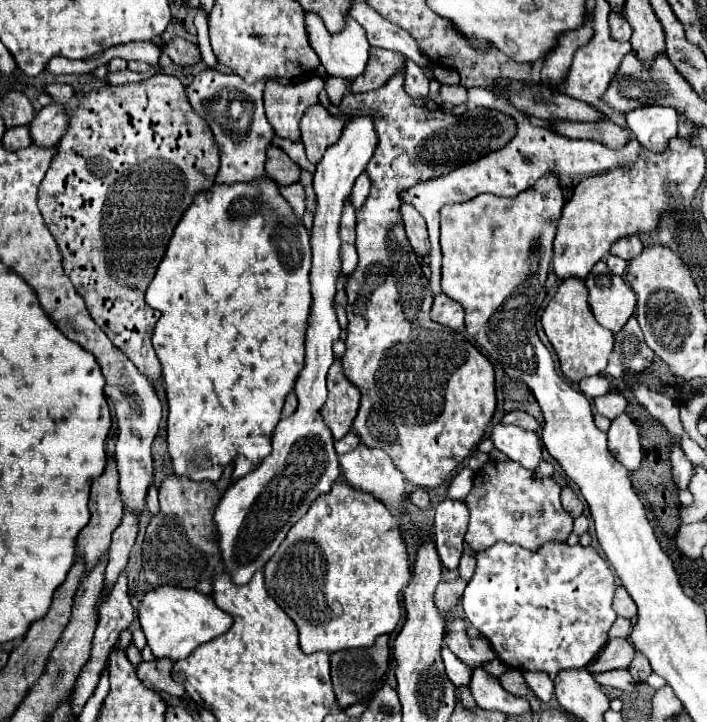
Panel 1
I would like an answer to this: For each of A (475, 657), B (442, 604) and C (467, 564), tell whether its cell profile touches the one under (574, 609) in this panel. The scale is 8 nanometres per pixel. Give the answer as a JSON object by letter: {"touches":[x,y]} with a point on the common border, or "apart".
{"A":{"touches":[491,645]},"B":{"touches":[462,595]},"C":{"touches":[475,568]}}

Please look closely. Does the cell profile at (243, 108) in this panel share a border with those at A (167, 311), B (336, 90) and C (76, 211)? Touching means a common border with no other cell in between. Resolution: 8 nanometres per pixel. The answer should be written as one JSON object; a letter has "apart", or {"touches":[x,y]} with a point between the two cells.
{"A":{"touches":[240,181]},"B":"apart","C":{"touches":[210,130]}}

